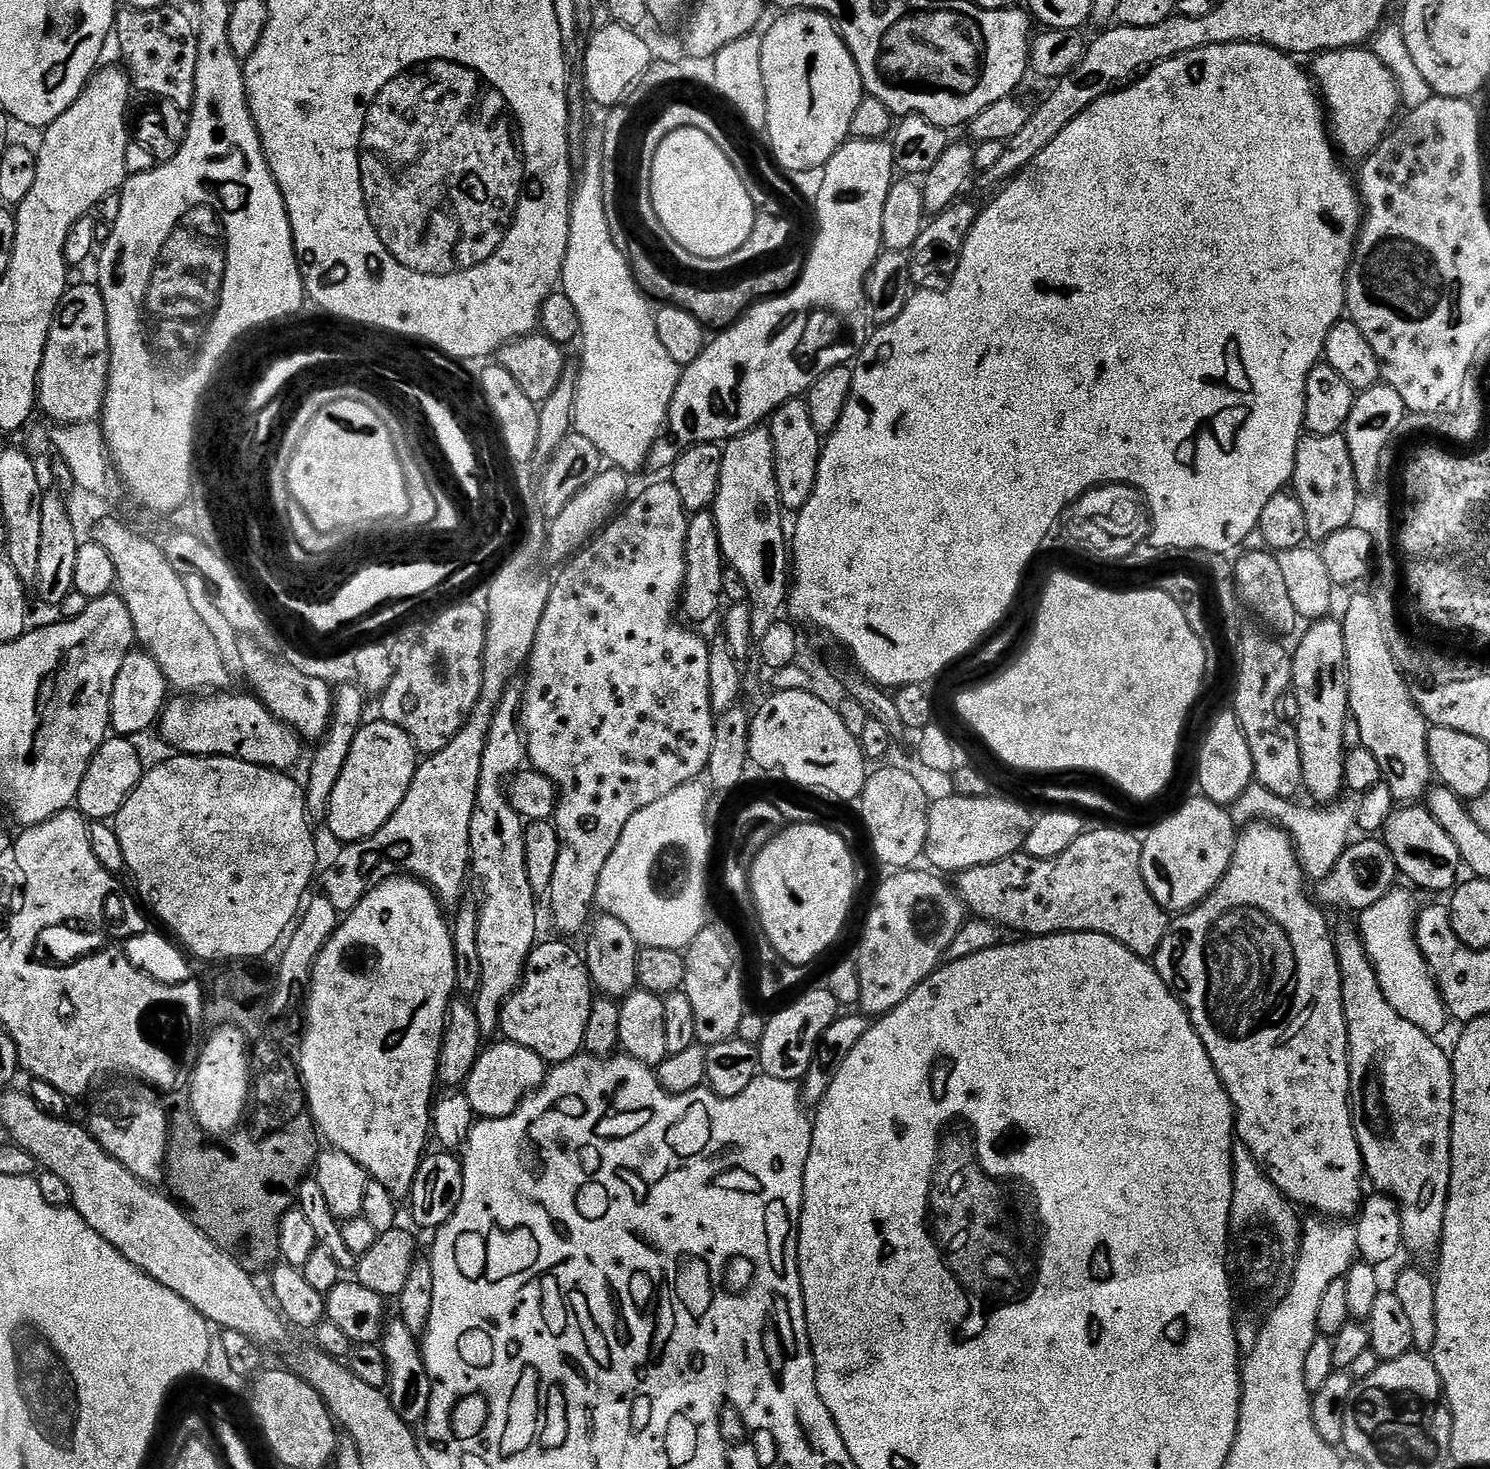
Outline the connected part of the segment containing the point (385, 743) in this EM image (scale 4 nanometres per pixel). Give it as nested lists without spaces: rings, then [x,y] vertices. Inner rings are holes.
[[[382,718],[360,727],[354,746],[350,746],[350,758],[346,758],[346,766],[342,766],[342,778],[338,778],[334,794],[330,794],[326,825],[333,838],[354,844],[382,830],[394,810],[402,806],[402,798],[406,798],[406,790],[410,790],[410,782],[414,782],[417,763],[418,753],[406,730]]]

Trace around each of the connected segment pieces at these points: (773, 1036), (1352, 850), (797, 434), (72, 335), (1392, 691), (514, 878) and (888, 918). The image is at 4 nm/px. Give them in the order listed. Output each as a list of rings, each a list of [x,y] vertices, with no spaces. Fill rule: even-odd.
[[[820,986],[813,992],[808,992],[805,996],[797,998],[793,1004],[785,1006],[781,1012],[776,1012],[773,1016],[767,1017],[768,1025],[760,1039],[760,1067],[759,1071],[770,1078],[782,1078],[783,1080],[803,1081],[806,1070],[810,1070],[812,1059],[816,1056],[816,1048],[820,1045],[822,1034],[829,1026],[836,1021],[838,1015],[838,1005],[834,994],[828,992],[827,987]]]
[[[1360,838],[1349,843],[1341,857],[1338,858],[1333,872],[1314,888],[1314,896],[1321,905],[1332,908],[1349,908],[1353,914],[1365,912],[1374,902],[1378,902],[1386,893],[1398,884],[1398,873],[1394,854],[1384,845],[1380,838]],[[1357,842],[1357,844],[1356,844]],[[1329,904],[1329,905],[1328,905]]]
[[[803,399],[788,400],[770,417],[770,431],[774,442],[774,466],[780,506],[789,513],[799,513],[810,494],[814,494],[814,482],[818,478],[818,462],[822,451],[822,438],[810,422],[810,410]]]
[[[87,282],[64,291],[58,302],[50,334],[46,338],[46,350],[40,367],[36,388],[39,411],[45,412],[57,425],[87,424],[101,415],[104,395],[108,389],[108,315],[104,299],[95,283]]]
[[[1371,595],[1354,597],[1349,602],[1344,616],[1342,615],[1342,623],[1346,642],[1346,662],[1348,663],[1348,710],[1351,719],[1358,722],[1362,747],[1370,750],[1374,758],[1378,758],[1383,783],[1390,786],[1397,802],[1408,806],[1413,802],[1423,801],[1434,780],[1432,763],[1428,757],[1430,725],[1428,719],[1420,713],[1416,699],[1412,696],[1409,681],[1404,673],[1398,670],[1394,662],[1394,654],[1390,654],[1386,634],[1382,634],[1382,618],[1378,618],[1378,606],[1372,601]]]
[[[509,686],[490,726],[482,758],[482,774],[474,802],[474,814],[470,818],[470,872],[475,879],[476,876],[480,879],[480,888],[484,891],[484,901],[479,901],[478,904],[478,958],[482,958],[482,978],[479,990],[474,993],[474,1007],[478,1014],[478,1026],[486,1038],[497,1035],[500,1011],[520,987],[528,955],[538,943],[538,893],[530,886],[526,870],[526,821],[514,810],[506,791],[506,781],[526,764],[524,733],[520,727],[521,703],[521,689]]]
[[[896,870],[891,873],[892,877],[889,880],[884,880],[880,884],[880,889],[876,892],[876,901],[872,904],[872,913],[868,916],[868,921],[864,924],[864,937],[860,940],[860,956],[855,957],[856,969],[858,970],[858,982],[862,986],[862,994],[858,1005],[859,1011],[869,1018],[879,1018],[887,1012],[893,1012],[918,987],[923,980],[930,978],[932,973],[937,968],[945,963],[948,951],[954,948],[954,938],[958,932],[962,930],[966,921],[966,909],[963,900],[960,898],[960,893],[956,891],[951,883],[948,884],[943,875],[937,874],[935,871],[927,870],[928,872],[916,872],[917,870]]]

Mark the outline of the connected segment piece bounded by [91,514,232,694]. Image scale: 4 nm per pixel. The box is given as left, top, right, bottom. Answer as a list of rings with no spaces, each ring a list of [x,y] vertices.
[[[110,514],[94,527],[91,543],[102,546],[110,554],[116,571],[116,583],[119,595],[123,596],[126,606],[130,610],[130,618],[134,622],[136,639],[139,647],[158,662],[162,674],[173,689],[180,694],[208,694],[213,690],[224,690],[229,687],[232,676],[228,673],[228,664],[224,661],[224,652],[220,649],[221,641],[217,633],[211,632],[208,623],[194,610],[194,602],[190,602],[188,585],[185,577],[175,570],[164,549],[159,543],[147,540],[136,532],[131,532],[116,514]]]

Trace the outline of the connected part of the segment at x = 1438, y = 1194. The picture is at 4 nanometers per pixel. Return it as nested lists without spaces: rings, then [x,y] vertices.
[[[1355,927],[1344,928],[1335,933],[1336,957],[1340,967],[1342,982],[1342,1006],[1344,1017],[1348,1023],[1348,1065],[1350,1066],[1350,1078],[1352,1079],[1352,1125],[1356,1128],[1356,1137],[1360,1153],[1364,1159],[1367,1179],[1377,1184],[1383,1195],[1392,1197],[1400,1205],[1402,1214],[1402,1234],[1404,1235],[1404,1247],[1412,1252],[1435,1253],[1440,1246],[1442,1238],[1442,1226],[1446,1218],[1446,1202],[1448,1201],[1448,1187],[1450,1186],[1450,1170],[1452,1159],[1450,1158],[1450,1142],[1452,1141],[1452,1062],[1447,1051],[1436,1045],[1437,1041],[1428,1036],[1414,1022],[1406,1022],[1390,1002],[1386,1002],[1386,994],[1382,994],[1382,986],[1378,986],[1378,974],[1366,954],[1366,946],[1362,942],[1359,931]]]

